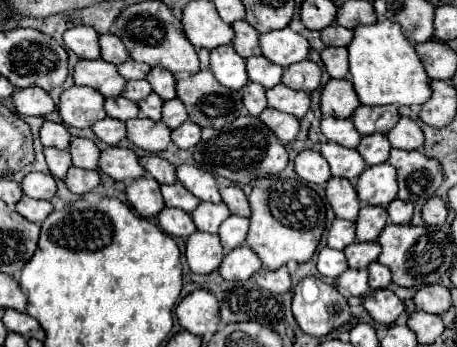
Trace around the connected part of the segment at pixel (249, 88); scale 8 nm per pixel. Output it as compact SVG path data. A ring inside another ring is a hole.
M249 82L243 88L243 104L249 110L251 116L259 116L267 108L267 98L265 98L265 88L261 84Z

